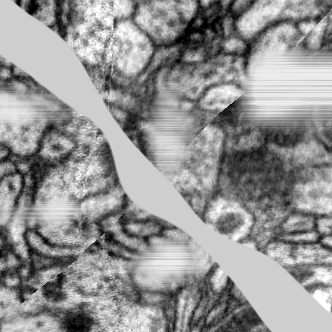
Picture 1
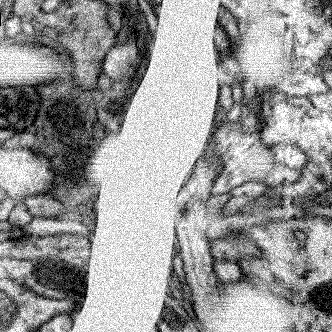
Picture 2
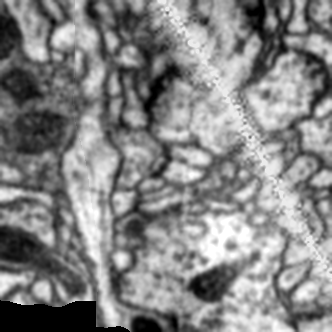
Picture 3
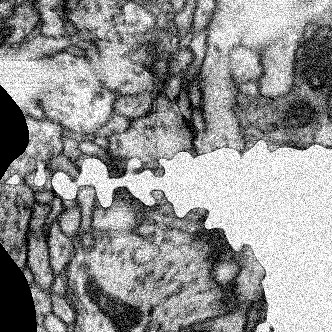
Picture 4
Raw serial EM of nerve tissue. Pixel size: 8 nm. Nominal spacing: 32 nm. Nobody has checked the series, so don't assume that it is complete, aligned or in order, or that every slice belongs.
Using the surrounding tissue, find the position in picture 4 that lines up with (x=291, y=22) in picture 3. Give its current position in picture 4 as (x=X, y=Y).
(x=60, y=28)

